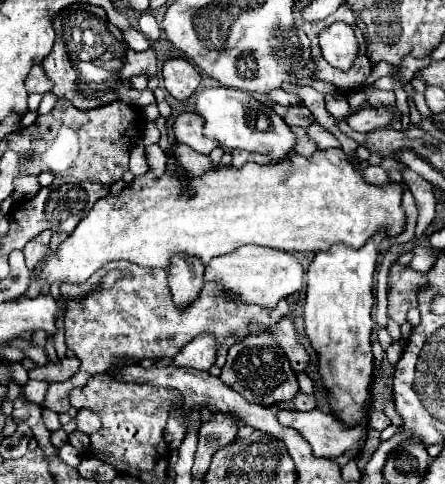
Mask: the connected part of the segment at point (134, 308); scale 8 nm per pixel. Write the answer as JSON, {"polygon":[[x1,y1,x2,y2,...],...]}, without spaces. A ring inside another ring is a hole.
{"polygon":[[109,262,99,272,95,272,83,286,61,286,61,294,67,300,67,348,81,360,79,372,71,382,51,384,43,406,55,410,57,414,67,412,69,392,73,388,85,386,93,374,101,374,117,366,119,362,131,360,141,362,143,358,171,358,185,344,189,344,199,334,213,334,217,338,217,350,223,346,227,336,243,338,249,334,249,324,273,326,289,310,286,299,279,301,275,308,261,308,255,304,241,304,233,294,225,294,219,282,205,282,199,296,189,306,175,306,173,294,167,284,165,270,143,270,131,262],[111,270,127,270,131,278,121,278,113,288,101,288,99,280]]}

